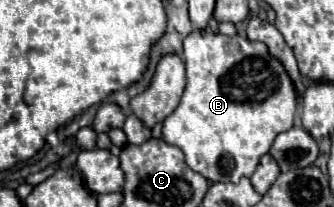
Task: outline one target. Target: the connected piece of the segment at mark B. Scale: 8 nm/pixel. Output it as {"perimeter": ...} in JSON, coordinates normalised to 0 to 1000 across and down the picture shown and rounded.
{"perimeter":[[[617,130],[617,140],[587,140],[587,150],[575,150],[575,159],[551,188],[551,266],[545,266],[545,275],[551,275],[551,304],[557,304],[557,382],[563,382],[563,401],[557,401],[557,440],[551,440],[551,459],[545,459],[533,517],[527,517],[521,546],[503,556],[497,585],[491,585],[491,614],[485,614],[485,662],[491,662],[491,681],[497,681],[503,700],[539,710],[539,720],[551,729],[551,749],[557,749],[563,807],[581,816],[587,836],[611,845],[617,865],[641,874],[641,884],[653,884],[653,874],[695,874],[695,884],[707,884],[707,874],[719,874],[725,855],[749,855],[749,845],[766,826],[766,797],[772,797],[778,758],[796,749],[802,720],[814,710],[814,681],[826,671],[826,652],[844,643],[844,633],[874,623],[874,604],[880,604],[880,556],[886,556],[886,517],[892,517],[892,440],[886,440],[880,391],[868,382],[862,343],[850,333],[850,314],[844,314],[826,275],[814,275],[814,266],[802,256],[802,227],[796,227],[790,208],[778,208],[778,198],[743,198],[737,179],[719,179],[719,169],[695,169],[695,179],[659,169],[659,159],[641,159],[641,150],[623,140],[623,130]]]}

